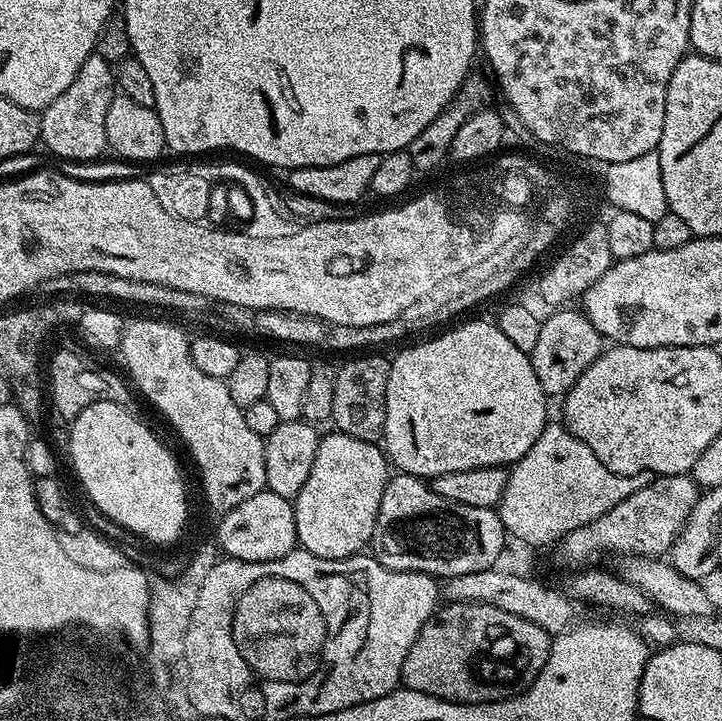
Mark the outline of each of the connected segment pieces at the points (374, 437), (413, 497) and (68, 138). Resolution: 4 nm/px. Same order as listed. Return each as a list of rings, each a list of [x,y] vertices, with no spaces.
[[[360,354],[357,360],[348,360],[344,365],[336,368],[336,381],[334,382],[334,410],[331,423],[335,431],[350,434],[350,438],[362,438],[373,442],[379,441],[384,435],[386,426],[386,382],[388,375],[389,357],[368,356],[372,354]]]
[[[396,474],[388,481],[378,506],[371,555],[395,572],[421,572],[447,578],[474,574],[497,563],[506,533],[496,508],[475,508],[434,494],[427,479]]]
[[[93,54],[82,62],[82,70],[50,102],[50,106],[43,109],[40,116],[40,139],[43,147],[48,147],[56,156],[64,160],[92,160],[100,156],[108,148],[106,138],[106,110],[110,110],[110,102],[114,95],[114,68],[111,63]]]

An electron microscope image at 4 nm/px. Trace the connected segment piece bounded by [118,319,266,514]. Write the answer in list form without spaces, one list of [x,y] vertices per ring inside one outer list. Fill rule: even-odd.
[[[131,320],[124,325],[124,336],[120,340],[119,355],[124,355],[127,375],[132,375],[131,383],[172,423],[172,428],[188,443],[196,464],[200,467],[200,480],[204,483],[204,496],[216,514],[230,511],[238,502],[254,498],[254,494],[266,488],[266,458],[264,457],[265,437],[254,434],[246,426],[244,409],[238,407],[225,381],[202,374],[198,366],[192,364],[190,336],[176,324],[168,320]]]

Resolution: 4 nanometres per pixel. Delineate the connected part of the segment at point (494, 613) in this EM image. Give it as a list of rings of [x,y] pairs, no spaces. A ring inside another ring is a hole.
[[[449,603],[444,607],[414,638],[414,646],[402,662],[403,687],[455,704],[489,704],[519,696],[536,681],[550,658],[553,642],[542,626],[534,626],[518,614],[506,614],[498,606]]]

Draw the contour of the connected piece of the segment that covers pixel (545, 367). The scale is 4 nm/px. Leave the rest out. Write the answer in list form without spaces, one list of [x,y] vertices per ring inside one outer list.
[[[564,306],[552,310],[547,317],[541,319],[542,331],[538,333],[538,342],[530,353],[534,374],[538,374],[538,382],[542,382],[542,390],[548,397],[563,397],[582,378],[582,374],[600,356],[606,347],[605,337],[594,330],[591,320],[583,311],[575,307]]]

